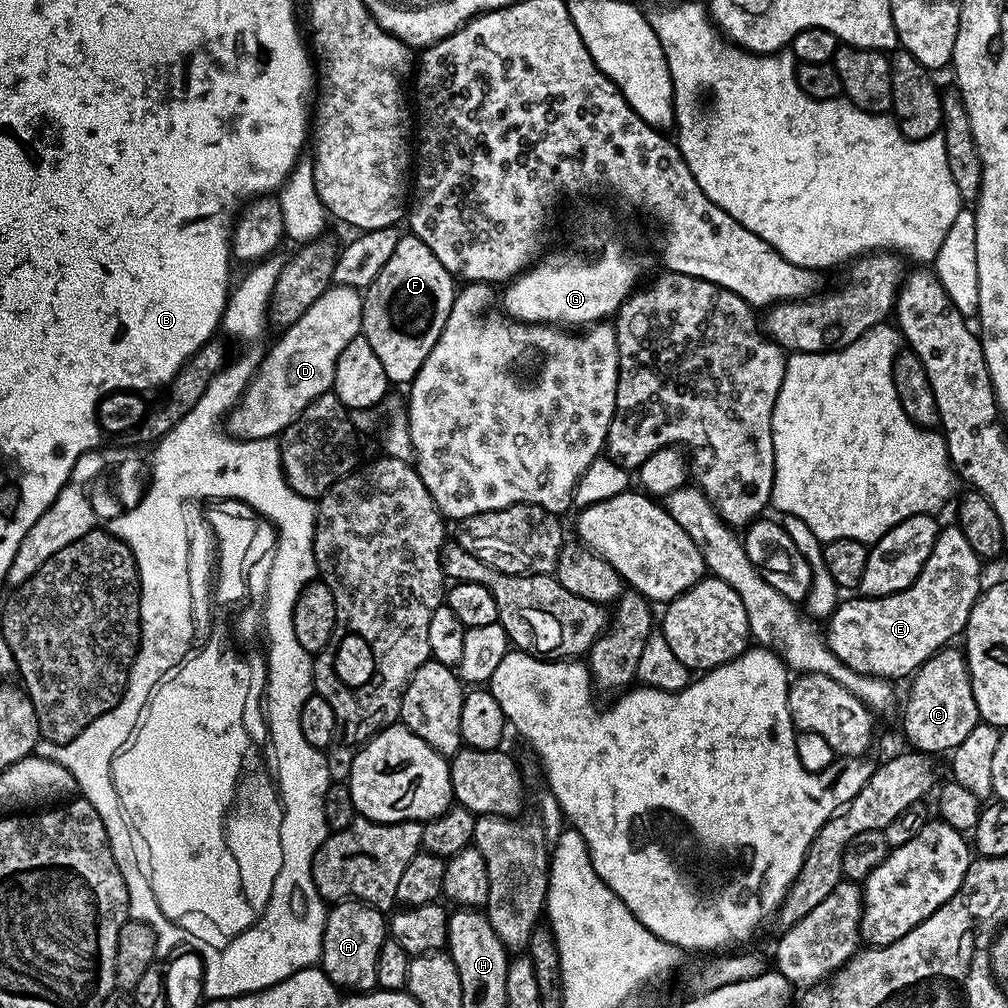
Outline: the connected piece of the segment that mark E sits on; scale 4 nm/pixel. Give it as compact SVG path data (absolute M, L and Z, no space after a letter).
M959 526L941 527L936 534L934 550L930 558L926 558L924 569L918 578L906 590L896 592L893 596L866 596L860 600L848 600L837 603L826 624L828 649L850 670L863 676L881 676L883 680L899 681L899 676L911 677L921 664L927 662L934 653L939 652L949 642L963 633L968 625L970 610L976 605L976 597L982 591L980 584L980 567L982 561L970 550L970 542L966 542L966 534L962 534Z

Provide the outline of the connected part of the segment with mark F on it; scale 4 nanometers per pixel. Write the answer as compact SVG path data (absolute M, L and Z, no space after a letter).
M405 234L397 239L390 262L382 266L378 278L366 290L362 329L374 354L378 354L378 362L382 362L382 370L386 370L389 385L411 385L418 370L422 370L422 362L434 350L434 342L438 342L446 318L450 318L457 291L446 266L418 237Z

